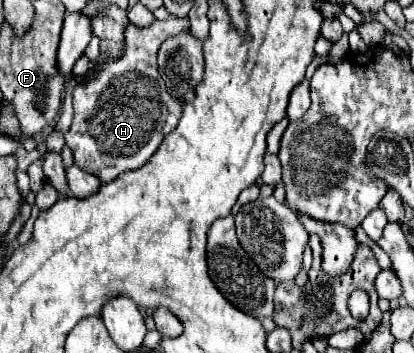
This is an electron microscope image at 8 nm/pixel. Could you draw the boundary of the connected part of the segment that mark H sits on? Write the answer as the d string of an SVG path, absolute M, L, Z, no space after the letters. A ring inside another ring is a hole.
M170 16L164 22L156 20L144 28L128 24L124 30L122 56L102 64L96 78L74 88L74 120L64 140L74 154L74 164L98 176L100 184L144 166L162 144L162 138L176 128L184 100L168 94L158 74L156 54L166 38L186 30L188 18L178 16Z

